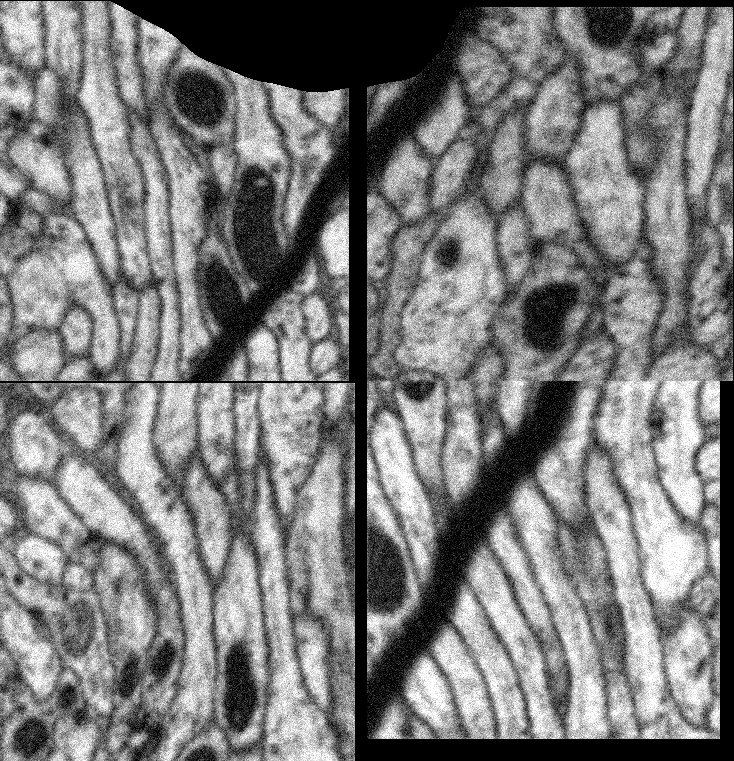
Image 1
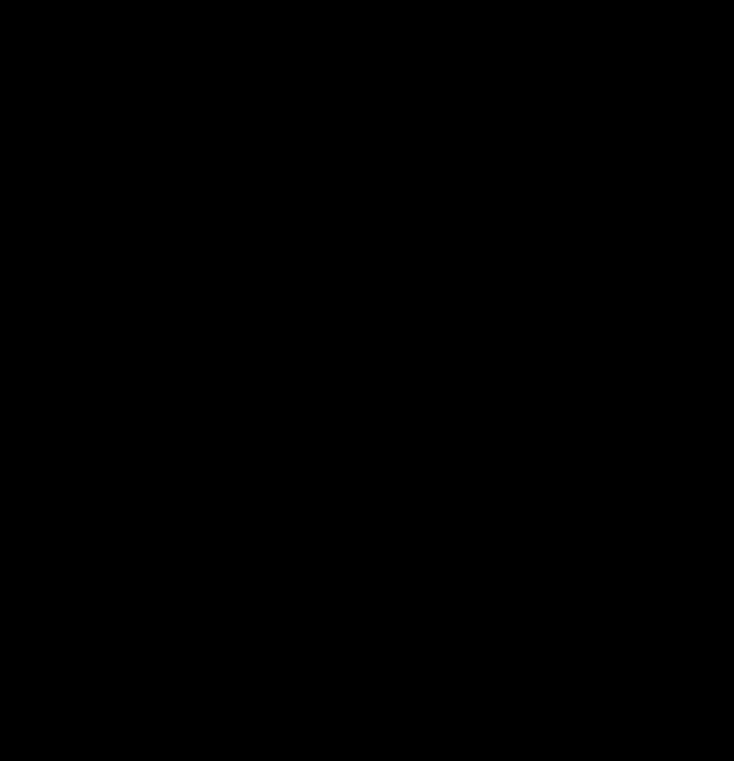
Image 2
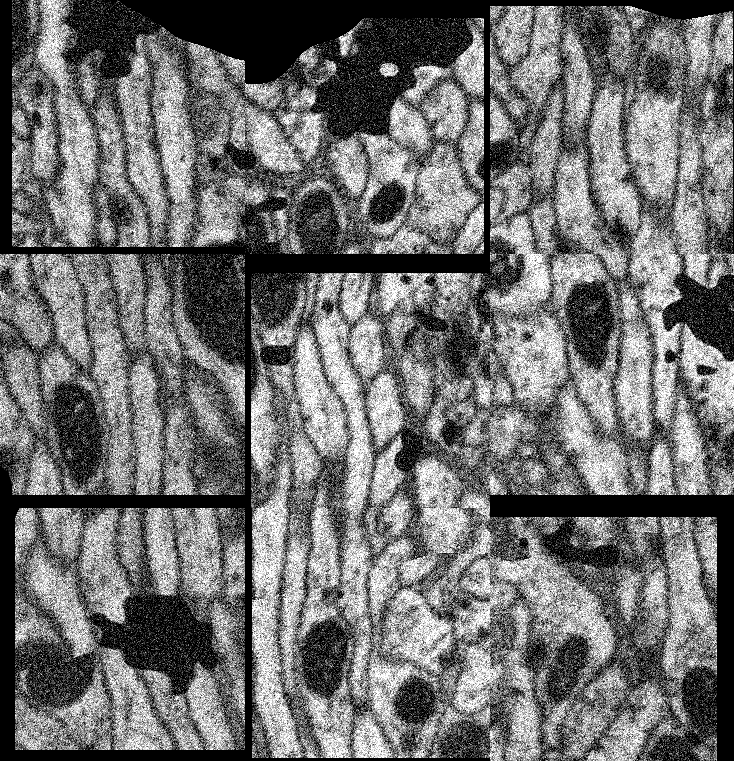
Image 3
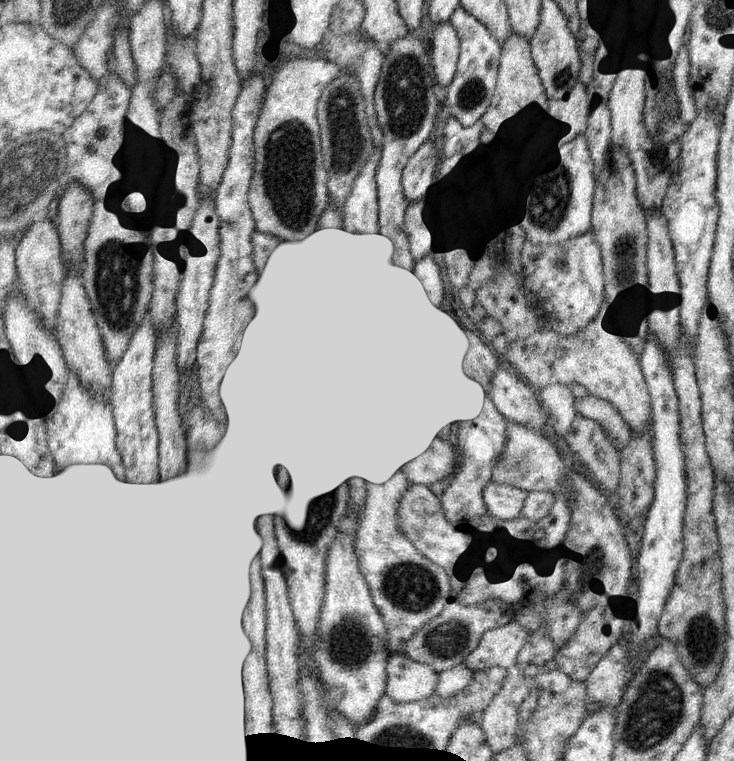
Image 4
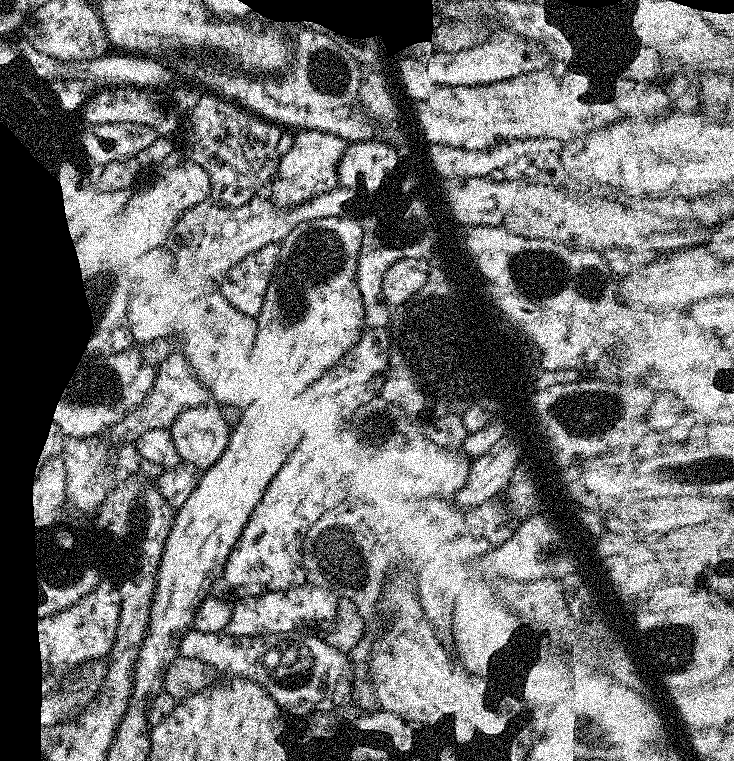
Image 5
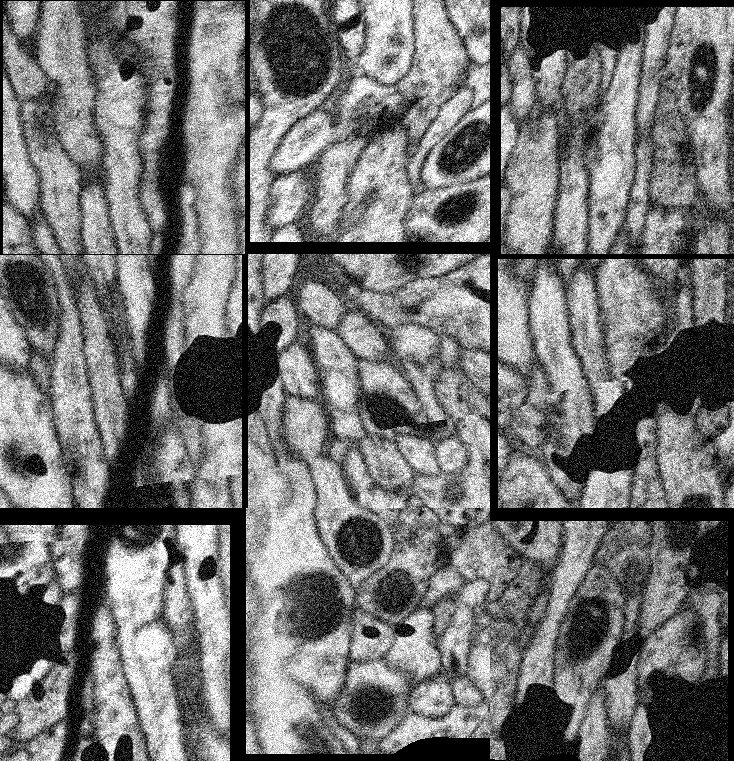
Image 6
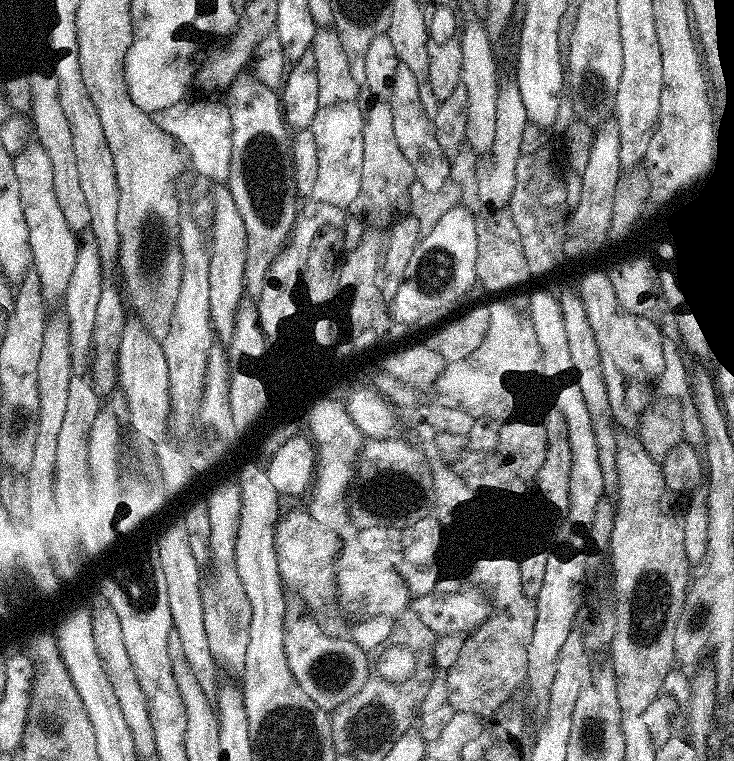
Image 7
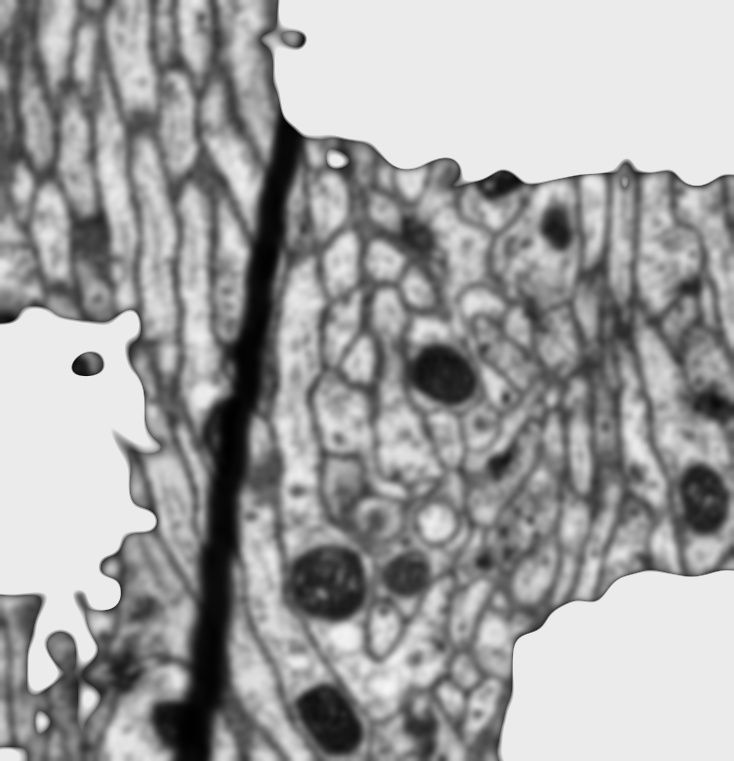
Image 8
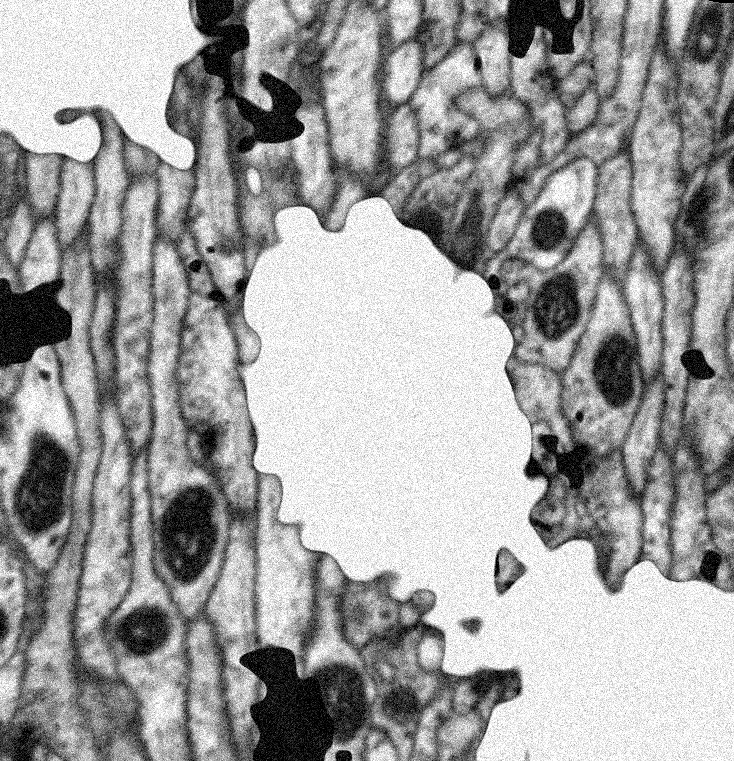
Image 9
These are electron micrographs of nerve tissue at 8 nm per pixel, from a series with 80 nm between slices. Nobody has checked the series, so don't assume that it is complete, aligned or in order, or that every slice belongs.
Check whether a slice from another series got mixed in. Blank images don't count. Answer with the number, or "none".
5

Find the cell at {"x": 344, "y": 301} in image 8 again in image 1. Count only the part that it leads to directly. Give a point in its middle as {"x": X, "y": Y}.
{"x": 325, "y": 354}

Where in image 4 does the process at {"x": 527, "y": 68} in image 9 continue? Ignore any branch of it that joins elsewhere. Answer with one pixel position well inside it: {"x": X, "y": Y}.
{"x": 556, "y": 50}

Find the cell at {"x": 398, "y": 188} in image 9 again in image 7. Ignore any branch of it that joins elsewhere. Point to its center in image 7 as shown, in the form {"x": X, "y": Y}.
{"x": 280, "y": 311}

